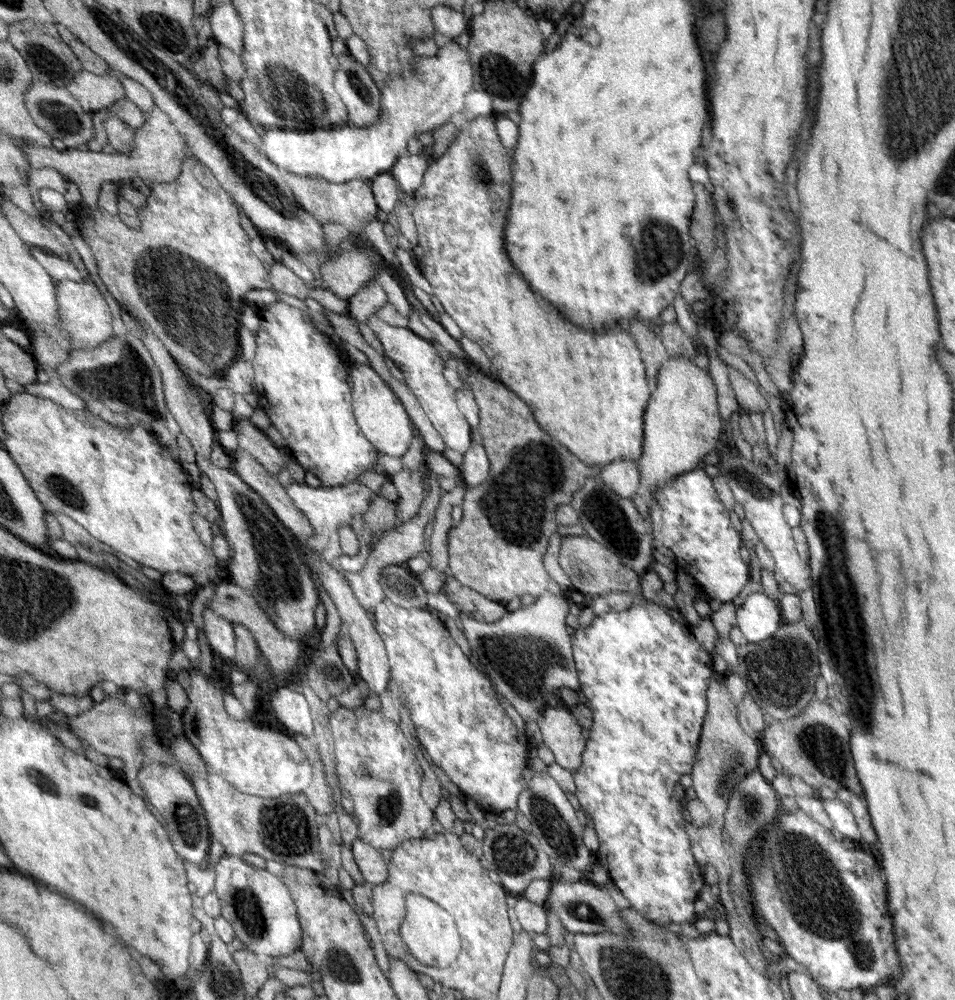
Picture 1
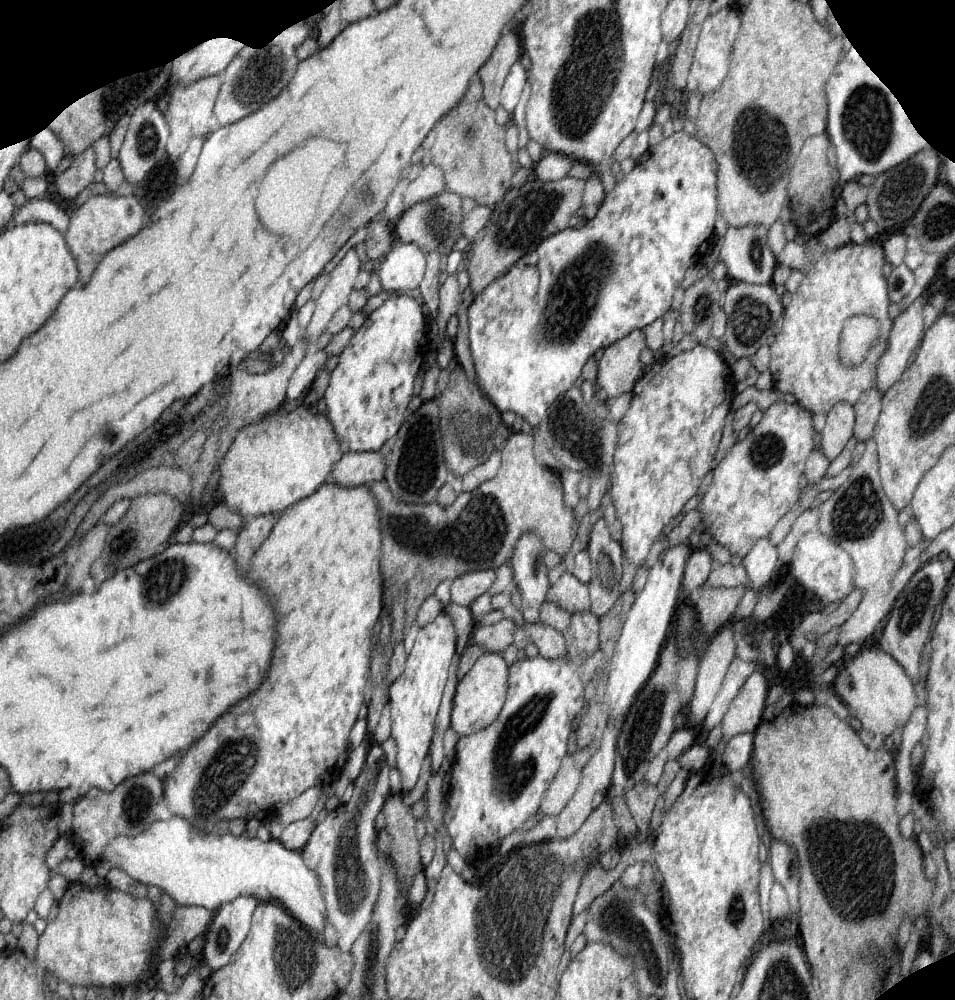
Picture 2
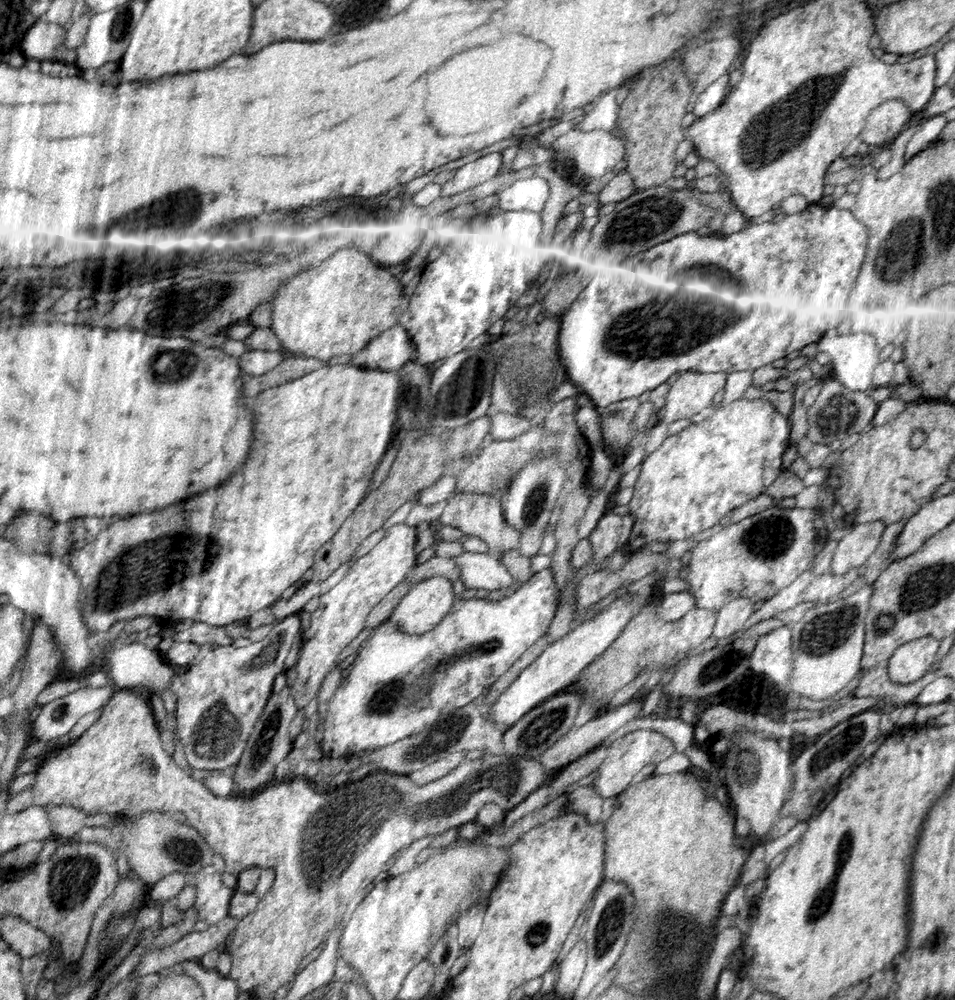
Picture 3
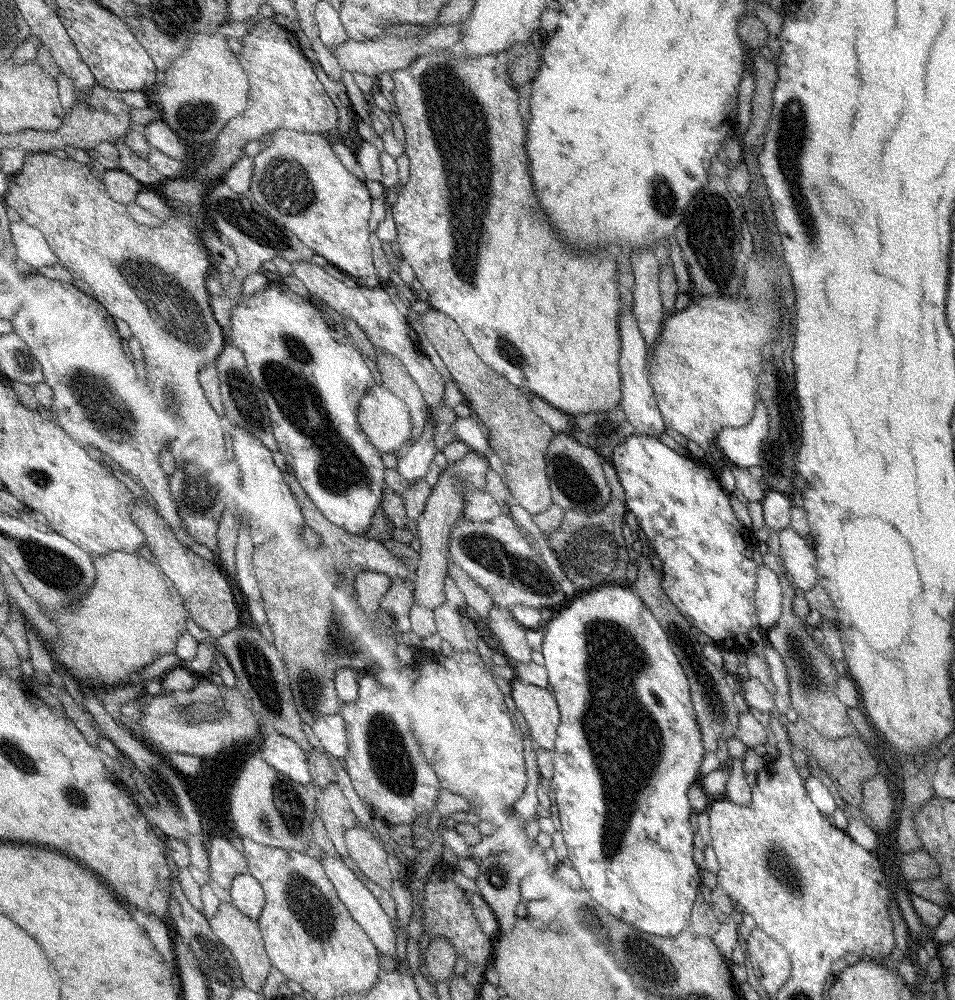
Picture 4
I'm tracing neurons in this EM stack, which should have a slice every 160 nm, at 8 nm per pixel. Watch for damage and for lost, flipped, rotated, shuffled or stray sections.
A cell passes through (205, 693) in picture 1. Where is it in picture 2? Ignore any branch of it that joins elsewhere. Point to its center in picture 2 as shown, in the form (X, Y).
(820, 563)

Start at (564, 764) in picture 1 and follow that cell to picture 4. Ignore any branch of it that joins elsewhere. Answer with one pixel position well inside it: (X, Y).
(540, 709)

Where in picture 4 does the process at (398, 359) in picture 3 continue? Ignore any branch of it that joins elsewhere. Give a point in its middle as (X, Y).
(638, 401)

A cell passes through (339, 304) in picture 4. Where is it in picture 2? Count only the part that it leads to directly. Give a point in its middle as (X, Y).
(416, 693)

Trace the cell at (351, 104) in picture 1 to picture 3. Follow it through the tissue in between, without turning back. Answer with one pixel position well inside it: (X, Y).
(57, 717)

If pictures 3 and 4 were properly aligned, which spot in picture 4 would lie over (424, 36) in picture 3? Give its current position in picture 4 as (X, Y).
(937, 530)

